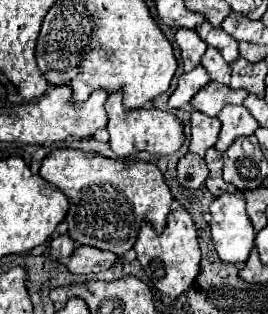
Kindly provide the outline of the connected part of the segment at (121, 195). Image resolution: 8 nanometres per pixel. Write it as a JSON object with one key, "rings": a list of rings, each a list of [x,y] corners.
{"rings":[[[54,149],[42,161],[40,177],[68,197],[68,233],[78,245],[112,251],[124,257],[124,253],[134,247],[142,223],[150,223],[156,233],[162,233],[166,227],[172,195],[162,173],[156,171],[152,163],[114,161],[76,149]]]}

